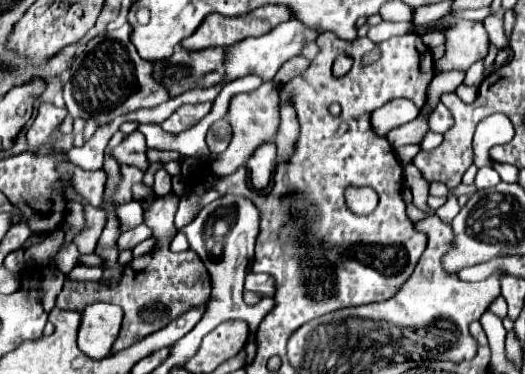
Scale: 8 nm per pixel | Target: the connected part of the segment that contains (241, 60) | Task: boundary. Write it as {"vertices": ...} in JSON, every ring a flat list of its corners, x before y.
{"vertices":[[290,19,286,23,280,23,276,29,272,29,270,33,262,35,262,37,248,37,248,39,242,39,240,43,234,43,232,47,224,47,226,51,226,59,224,59,224,69,226,69,226,75,224,75,224,81,208,89,200,89,196,93,196,101,198,103,206,103,206,101,214,101,216,95,218,95,224,86,224,83,232,81,232,79,238,79,238,77,244,77,244,75,258,75,262,81,272,81,274,75,278,73,278,69,282,67,284,61,288,61,290,57,296,57,300,55,302,47,308,43,308,41,314,41,316,39,316,31,300,25,300,21,296,19]]}

